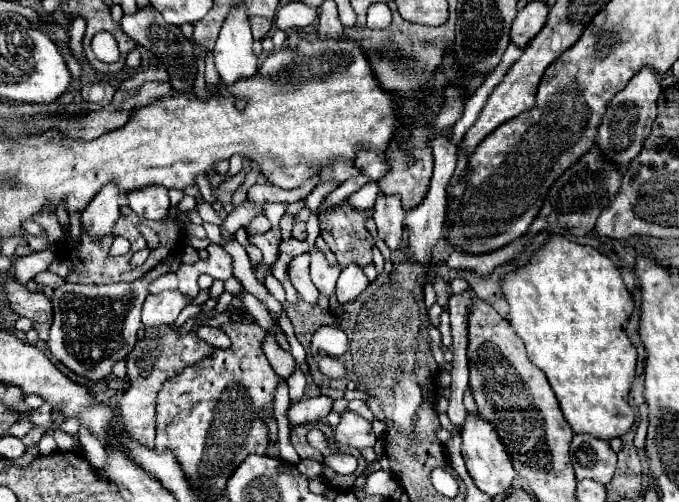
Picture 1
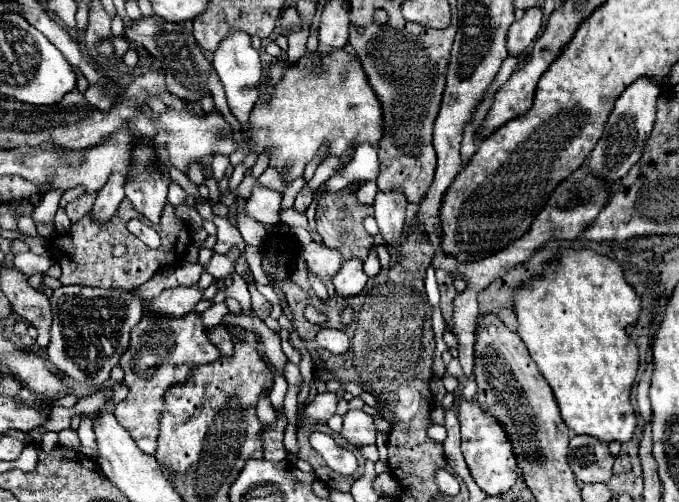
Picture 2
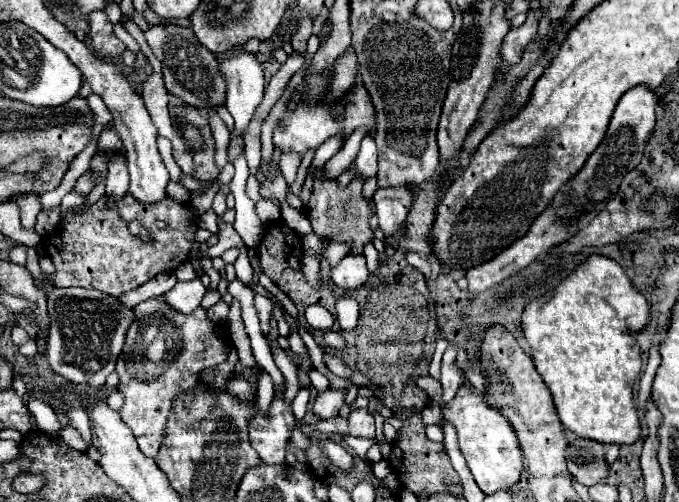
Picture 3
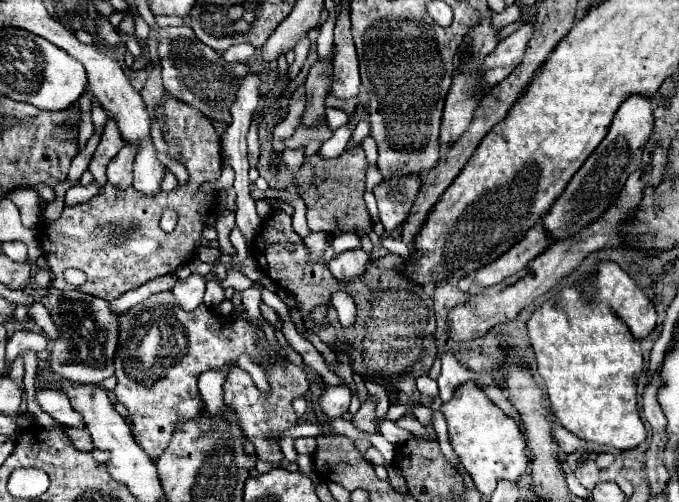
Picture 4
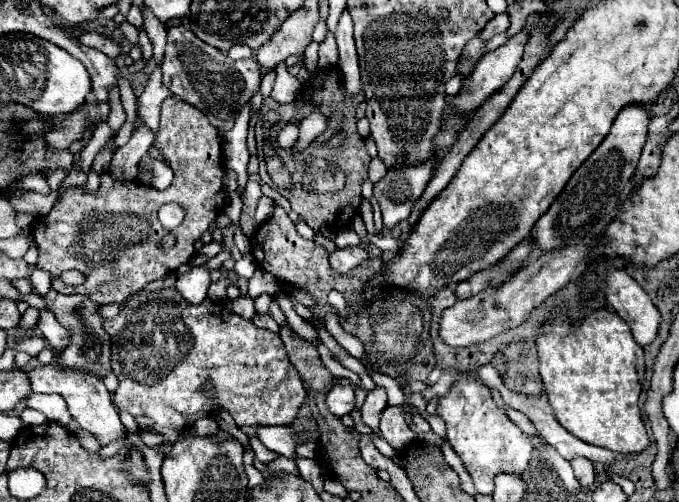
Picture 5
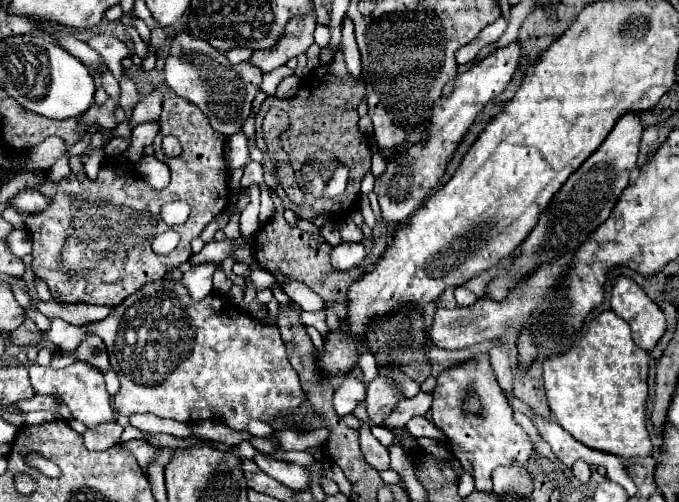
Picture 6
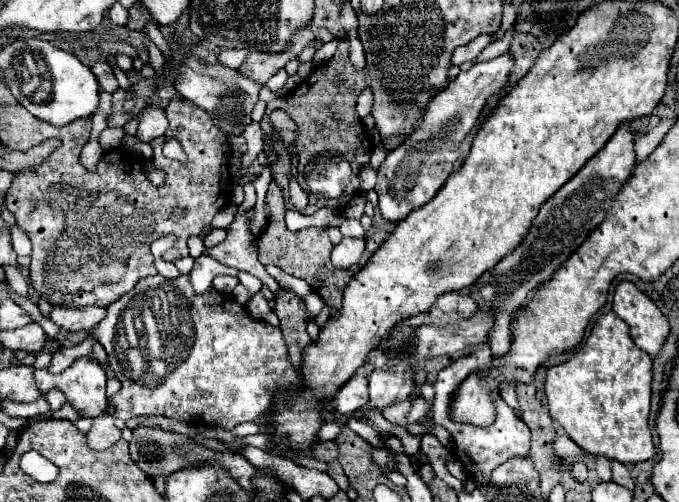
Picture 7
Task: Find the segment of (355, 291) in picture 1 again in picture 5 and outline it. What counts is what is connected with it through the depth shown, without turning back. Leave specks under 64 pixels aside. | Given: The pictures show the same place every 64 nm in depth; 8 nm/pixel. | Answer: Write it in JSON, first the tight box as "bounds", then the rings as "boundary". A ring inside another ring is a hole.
{"bounds":[330,244,368,274],"boundary":[[[362,244],[358,246],[348,246],[348,248],[336,248],[332,254],[330,254],[330,266],[340,272],[340,274],[346,274],[350,272],[352,268],[360,266],[364,260],[368,258],[366,254],[366,248]]]}

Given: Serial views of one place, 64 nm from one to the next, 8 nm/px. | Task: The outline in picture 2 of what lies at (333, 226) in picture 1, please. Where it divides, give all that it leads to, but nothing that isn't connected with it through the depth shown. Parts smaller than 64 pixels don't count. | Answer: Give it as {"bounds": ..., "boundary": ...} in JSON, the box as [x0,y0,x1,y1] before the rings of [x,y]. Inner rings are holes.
{"bounds":[316,186,374,260],"boundary":[[[324,186],[316,190],[318,206],[316,206],[316,232],[322,236],[322,242],[330,248],[336,248],[342,252],[344,260],[360,258],[366,260],[368,250],[374,244],[374,236],[370,236],[364,230],[364,218],[374,214],[374,208],[370,204],[360,204],[356,198],[356,188],[342,189],[340,192],[326,192]]]}

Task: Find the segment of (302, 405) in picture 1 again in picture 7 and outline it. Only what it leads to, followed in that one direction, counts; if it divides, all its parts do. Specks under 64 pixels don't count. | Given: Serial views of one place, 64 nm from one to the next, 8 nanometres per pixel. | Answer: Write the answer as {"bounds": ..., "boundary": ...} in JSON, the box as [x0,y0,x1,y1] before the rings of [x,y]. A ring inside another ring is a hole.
{"bounds":[334,376,370,416],"boundary":[[[352,376],[336,394],[334,398],[334,408],[340,414],[350,416],[358,408],[366,406],[370,400],[368,396],[368,376]]]}

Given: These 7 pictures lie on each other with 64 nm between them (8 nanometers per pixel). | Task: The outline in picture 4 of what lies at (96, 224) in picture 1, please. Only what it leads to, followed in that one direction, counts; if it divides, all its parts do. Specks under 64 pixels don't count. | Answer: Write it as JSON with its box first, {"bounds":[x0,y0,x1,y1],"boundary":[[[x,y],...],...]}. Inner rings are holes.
{"bounds":[108,144,136,188],"boundary":[[[124,144],[122,150],[108,164],[108,182],[116,188],[128,188],[132,184],[132,160],[136,156],[136,144]]]}

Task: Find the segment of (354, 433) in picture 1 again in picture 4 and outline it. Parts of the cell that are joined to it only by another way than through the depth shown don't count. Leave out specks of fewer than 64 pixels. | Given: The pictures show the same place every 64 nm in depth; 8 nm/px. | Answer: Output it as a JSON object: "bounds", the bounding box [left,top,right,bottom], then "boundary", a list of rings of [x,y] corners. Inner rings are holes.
{"bounds":[352,398,378,432],"boundary":[[[368,398],[366,402],[362,402],[358,414],[352,418],[352,424],[362,430],[362,432],[376,432],[376,404],[378,400],[376,398]]]}

